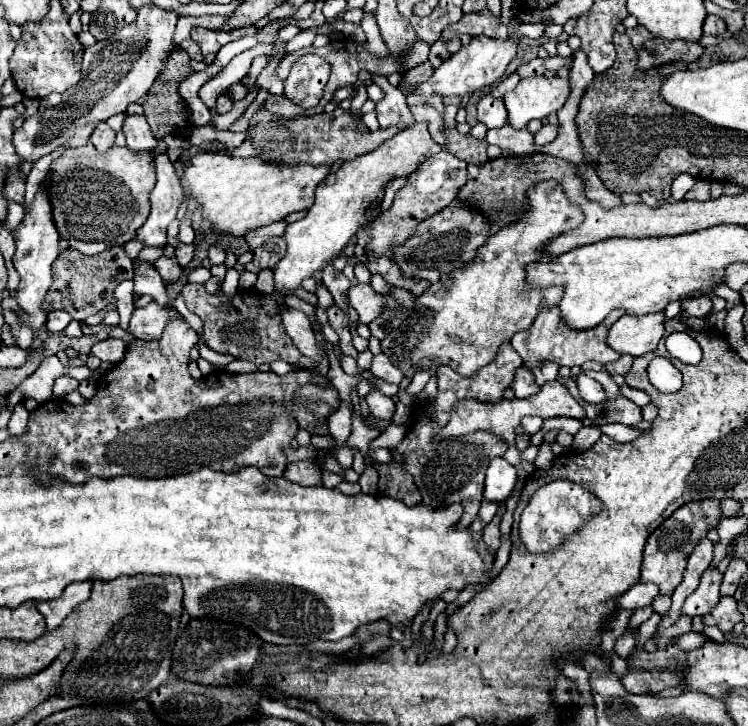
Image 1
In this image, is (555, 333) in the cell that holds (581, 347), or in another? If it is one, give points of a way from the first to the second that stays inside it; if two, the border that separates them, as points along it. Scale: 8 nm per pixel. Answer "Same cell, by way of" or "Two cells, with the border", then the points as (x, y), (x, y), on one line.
Same cell, by way of (569, 337)

